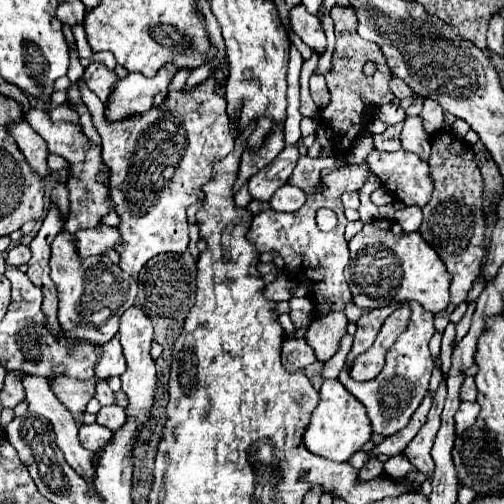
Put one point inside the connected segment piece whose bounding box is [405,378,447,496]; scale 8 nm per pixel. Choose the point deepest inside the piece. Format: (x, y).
(418, 450)

